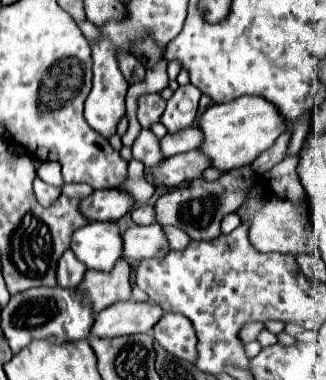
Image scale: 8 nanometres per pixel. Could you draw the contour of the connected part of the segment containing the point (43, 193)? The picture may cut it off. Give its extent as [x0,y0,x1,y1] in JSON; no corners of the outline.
[34,177,60,207]

